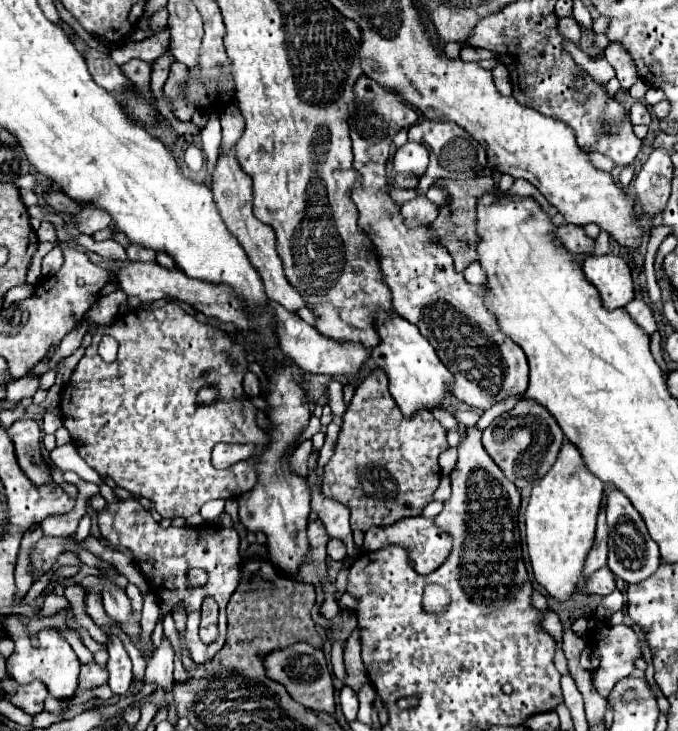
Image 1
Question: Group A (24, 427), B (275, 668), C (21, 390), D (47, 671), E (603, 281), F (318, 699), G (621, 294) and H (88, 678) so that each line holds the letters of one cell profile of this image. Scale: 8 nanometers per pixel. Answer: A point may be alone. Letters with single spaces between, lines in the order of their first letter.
A
B F
C
D
E G
H

